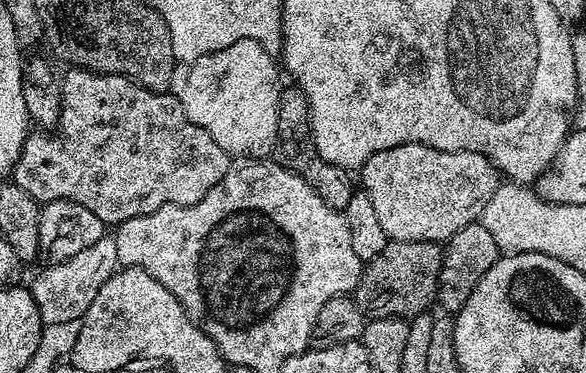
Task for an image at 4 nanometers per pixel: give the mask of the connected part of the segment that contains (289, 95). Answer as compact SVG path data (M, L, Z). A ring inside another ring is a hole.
M297 85L283 86L280 93L278 140L274 146L272 158L275 163L278 163L284 169L288 169L304 181L308 181L308 185L312 185L312 189L316 189L316 193L320 193L320 197L332 209L345 212L348 201L352 201L356 190L355 180L354 183L350 180L351 172L347 168L332 165L328 161L324 161L324 157L320 157L314 139L310 135L308 97L302 92L302 88Z

